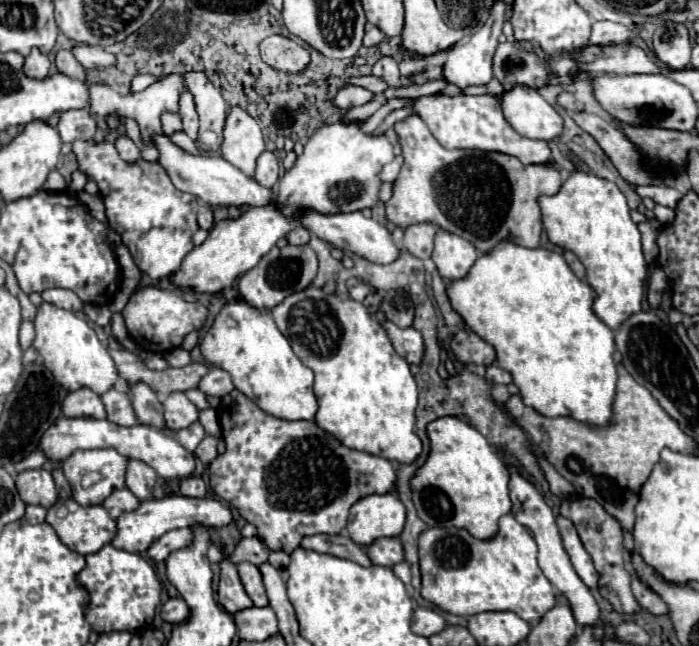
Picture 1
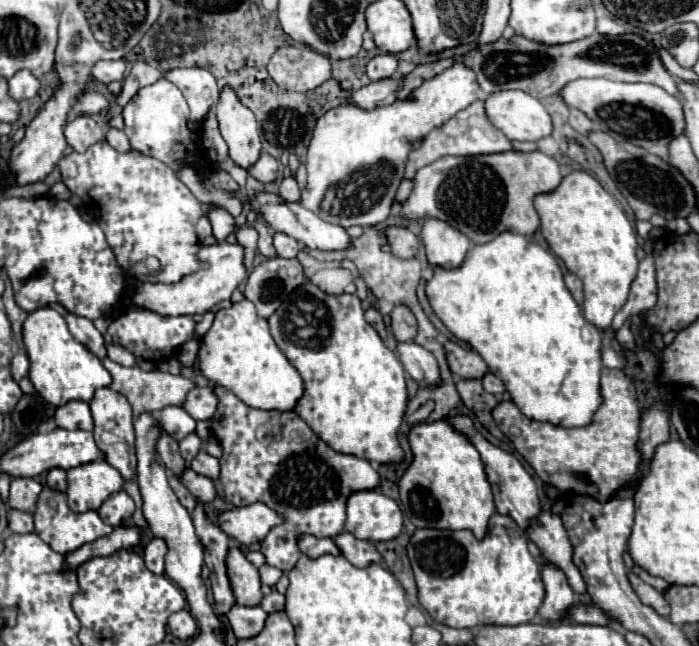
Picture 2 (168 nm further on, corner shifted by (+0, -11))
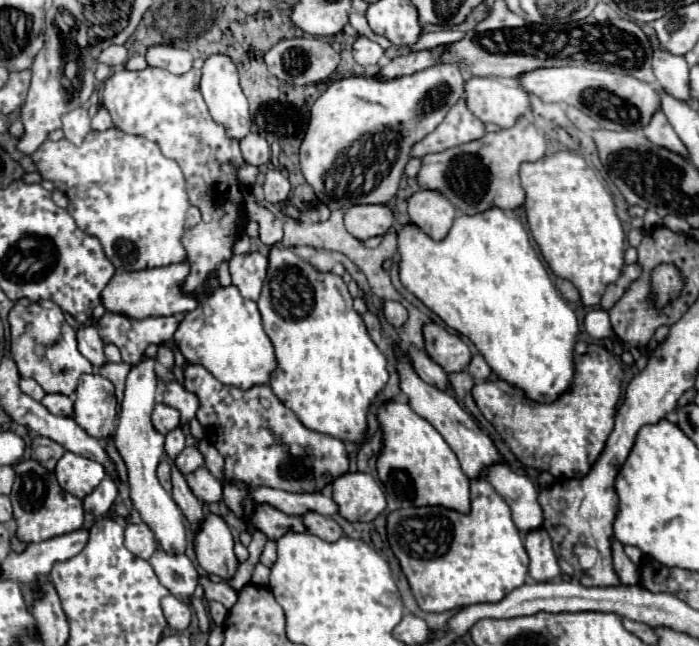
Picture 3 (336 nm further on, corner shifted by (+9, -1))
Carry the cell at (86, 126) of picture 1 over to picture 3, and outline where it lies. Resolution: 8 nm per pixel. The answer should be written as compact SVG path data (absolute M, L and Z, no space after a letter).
M77 107L69 113L65 113L61 117L61 121L63 121L65 139L69 139L75 145L79 145L83 141L83 137L91 131L91 117L85 107Z

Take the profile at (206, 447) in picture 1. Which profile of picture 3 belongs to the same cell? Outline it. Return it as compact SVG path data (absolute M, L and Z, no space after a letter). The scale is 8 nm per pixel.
M191 445L191 447L185 447L185 449L177 455L175 465L179 465L179 469L181 469L183 475L187 475L187 473L203 467L203 465L205 465L205 457L201 455L201 451L199 451L195 445Z

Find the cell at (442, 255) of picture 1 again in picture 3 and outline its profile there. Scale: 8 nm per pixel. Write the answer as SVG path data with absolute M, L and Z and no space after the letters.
M421 189L409 199L409 217L411 223L433 241L443 241L457 217L457 211L441 193Z

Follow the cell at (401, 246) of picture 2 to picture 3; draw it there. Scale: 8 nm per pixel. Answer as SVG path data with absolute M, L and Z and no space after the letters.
M355 205L345 211L345 227L359 241L387 235L393 223L393 211L387 205Z

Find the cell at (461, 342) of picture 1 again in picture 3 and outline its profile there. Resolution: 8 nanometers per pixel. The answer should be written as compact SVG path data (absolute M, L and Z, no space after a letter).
M427 323L423 327L425 335L425 351L429 357L439 363L447 373L463 371L471 361L469 347L461 341L461 337L447 333L437 323Z

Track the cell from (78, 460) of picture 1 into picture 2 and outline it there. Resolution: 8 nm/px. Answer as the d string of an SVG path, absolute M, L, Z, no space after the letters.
M104 459L84 463L84 467L68 469L68 507L76 513L98 509L108 495L120 491L124 485L122 475Z

